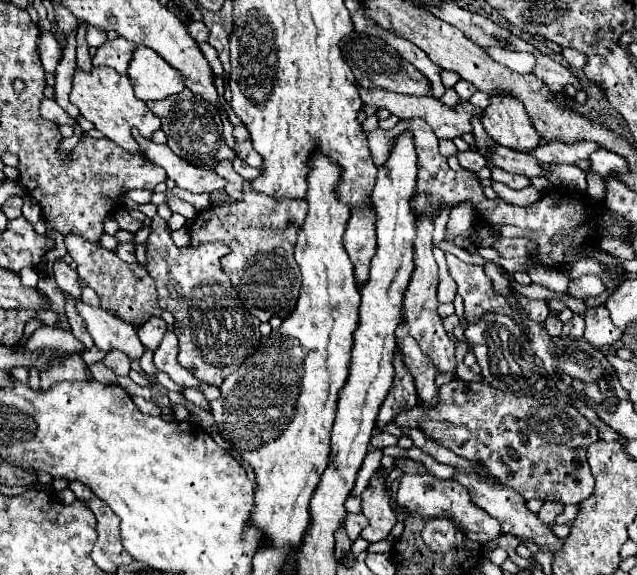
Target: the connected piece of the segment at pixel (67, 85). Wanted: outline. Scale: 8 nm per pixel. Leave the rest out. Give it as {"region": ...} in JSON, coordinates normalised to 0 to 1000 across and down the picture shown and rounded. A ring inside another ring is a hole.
{"region":[[[110,59],[107,83],[100,87],[100,97],[88,118],[88,177],[107,195],[107,198],[126,198],[126,191],[107,174],[107,163],[113,157],[113,132],[119,125],[119,63]]]}

